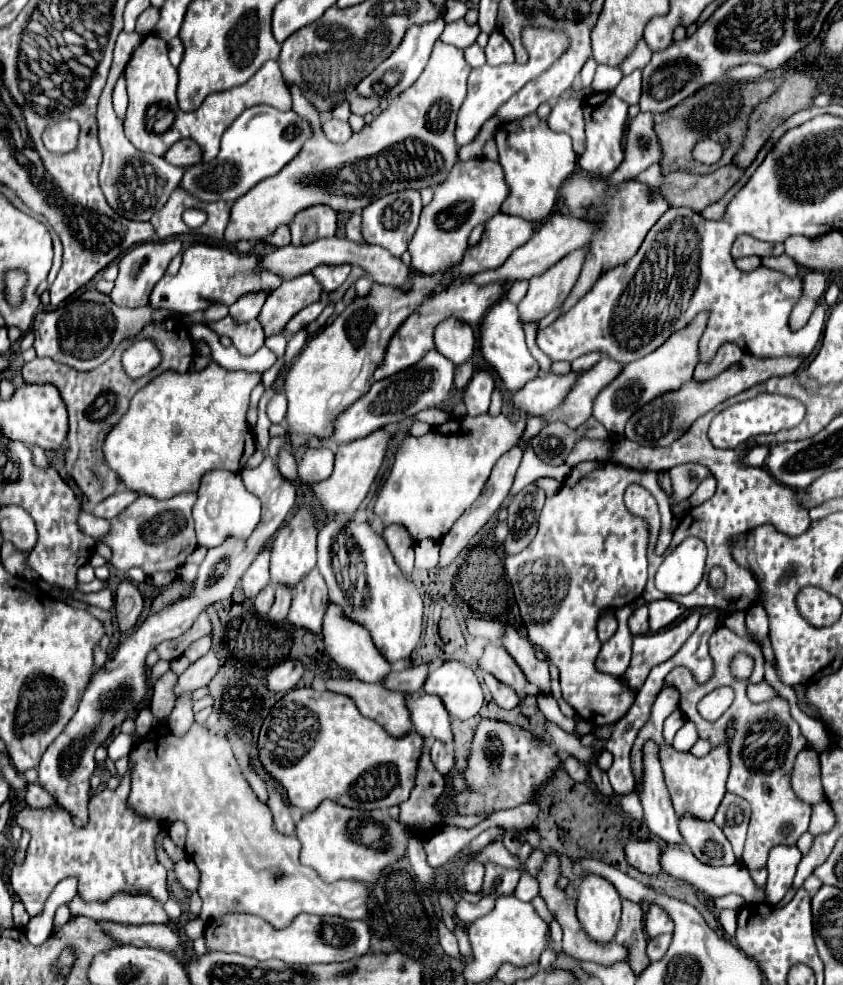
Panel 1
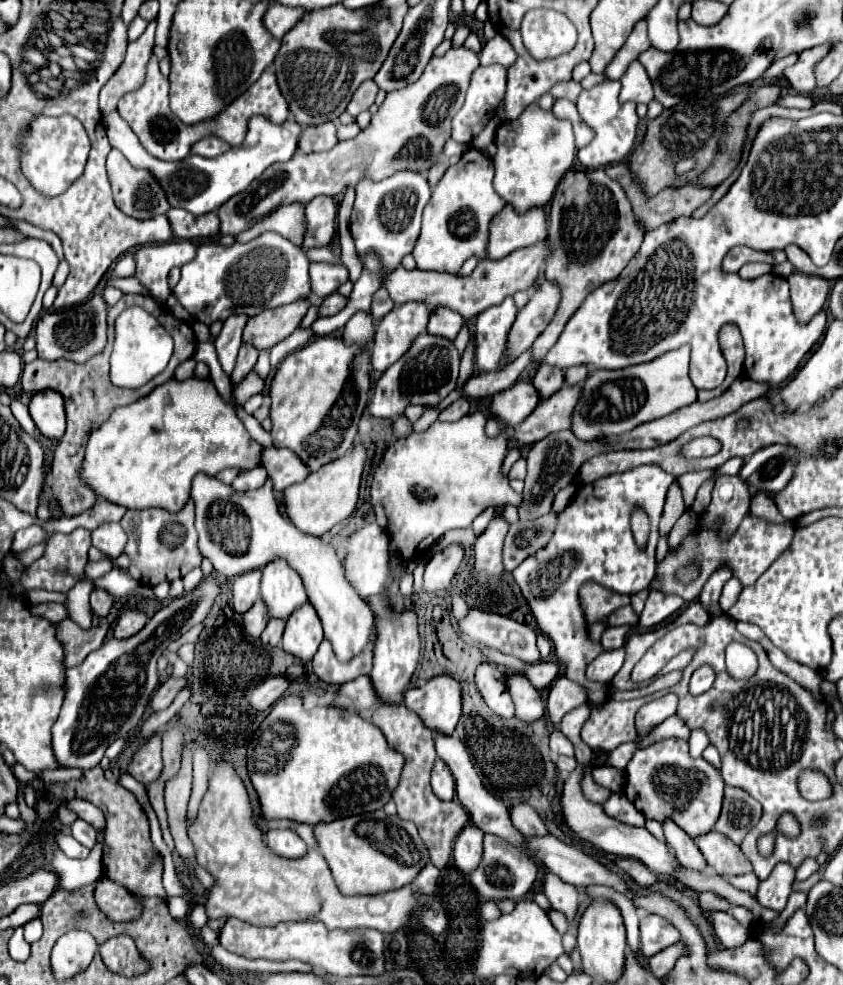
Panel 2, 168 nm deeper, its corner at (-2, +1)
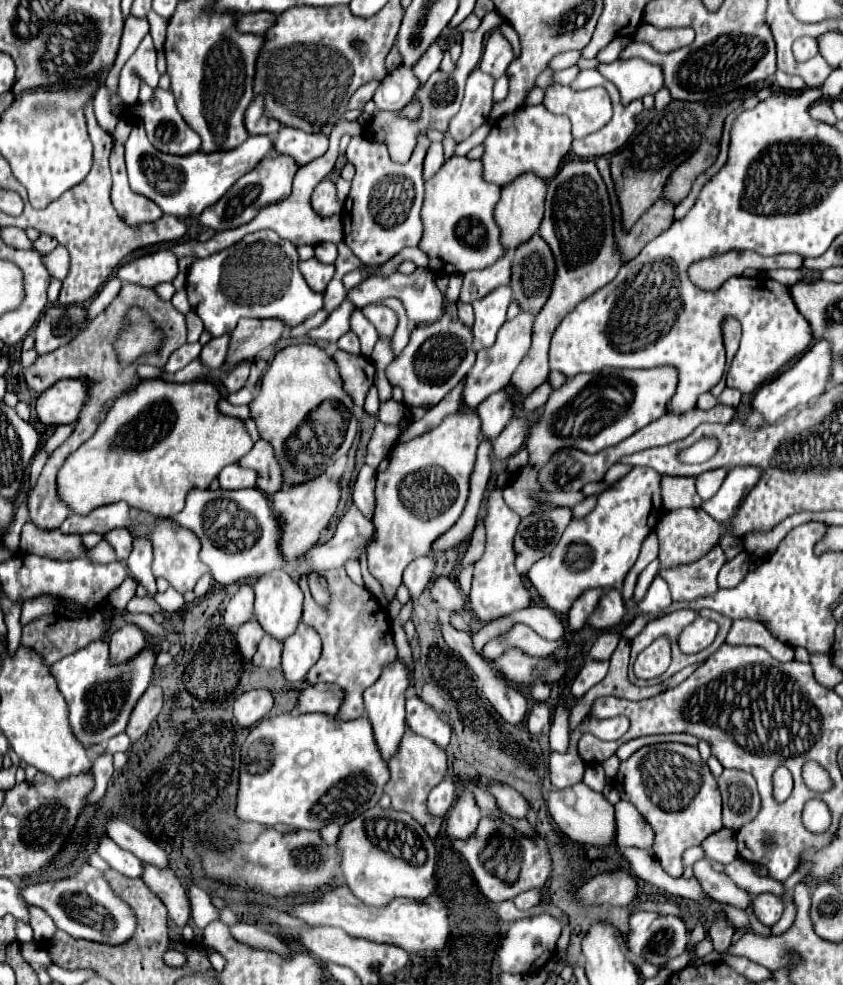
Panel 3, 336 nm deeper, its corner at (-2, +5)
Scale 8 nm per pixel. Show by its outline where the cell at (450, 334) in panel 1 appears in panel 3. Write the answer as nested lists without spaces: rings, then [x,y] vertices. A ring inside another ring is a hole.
[[[415,269],[411,275],[403,275],[403,273],[391,273],[391,275],[375,275],[375,277],[367,277],[363,279],[361,285],[357,285],[355,289],[351,289],[347,293],[347,299],[351,299],[355,303],[355,307],[365,307],[369,303],[381,303],[387,297],[397,297],[405,311],[409,321],[413,323],[433,323],[437,319],[441,319],[443,311],[441,311],[441,303],[443,303],[443,293],[437,289],[433,273],[429,269]]]

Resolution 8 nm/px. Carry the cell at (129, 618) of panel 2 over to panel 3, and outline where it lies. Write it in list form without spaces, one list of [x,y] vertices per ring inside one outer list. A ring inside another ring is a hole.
[[[123,623],[115,633],[109,637],[109,663],[123,665],[137,657],[145,647],[145,633],[135,623]]]

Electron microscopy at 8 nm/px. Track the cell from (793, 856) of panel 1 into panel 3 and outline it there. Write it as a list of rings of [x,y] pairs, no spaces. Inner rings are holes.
[[[763,893],[763,895],[757,895],[755,901],[753,901],[753,913],[755,917],[767,925],[767,927],[773,927],[779,919],[781,919],[781,913],[783,913],[783,903],[777,895],[771,895],[771,893]]]

